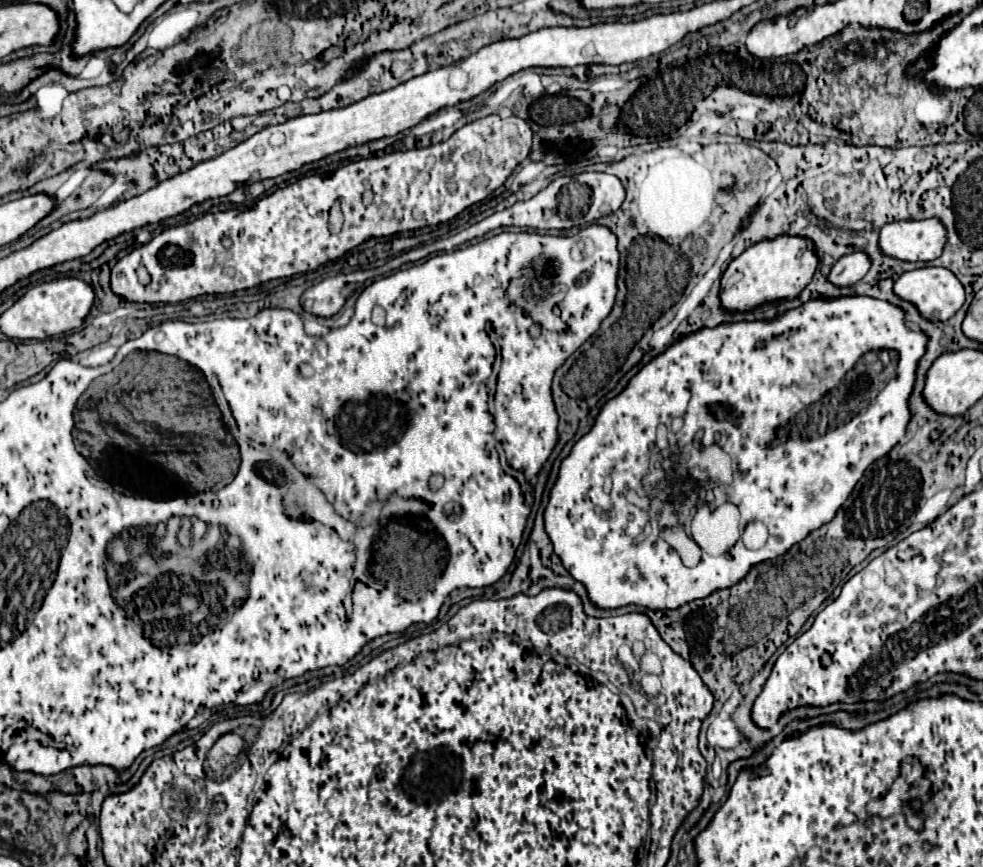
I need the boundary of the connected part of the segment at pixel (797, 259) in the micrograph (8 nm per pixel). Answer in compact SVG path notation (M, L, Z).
M778 236L774 240L764 240L730 262L720 280L720 306L730 312L748 312L762 304L778 304L784 300L794 300L812 280L818 266L812 242L800 236Z

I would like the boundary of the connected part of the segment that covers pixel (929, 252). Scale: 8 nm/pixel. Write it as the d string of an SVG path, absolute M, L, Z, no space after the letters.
M940 220L890 222L880 230L878 246L884 256L902 262L930 262L942 254L946 230Z

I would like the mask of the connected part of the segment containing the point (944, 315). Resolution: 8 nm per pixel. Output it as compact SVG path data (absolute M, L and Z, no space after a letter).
M920 268L920 270L912 270L912 272L904 272L896 284L894 284L894 294L910 304L916 306L916 310L920 312L922 318L930 320L930 322L944 322L950 320L964 304L966 296L964 296L964 288L962 284L956 280L956 276L946 270L946 268Z

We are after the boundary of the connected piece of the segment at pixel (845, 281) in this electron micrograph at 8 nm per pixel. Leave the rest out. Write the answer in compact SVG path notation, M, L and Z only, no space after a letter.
M852 252L844 258L840 258L830 274L828 274L828 282L838 286L838 288L848 288L852 284L856 284L870 268L870 258L864 252Z

